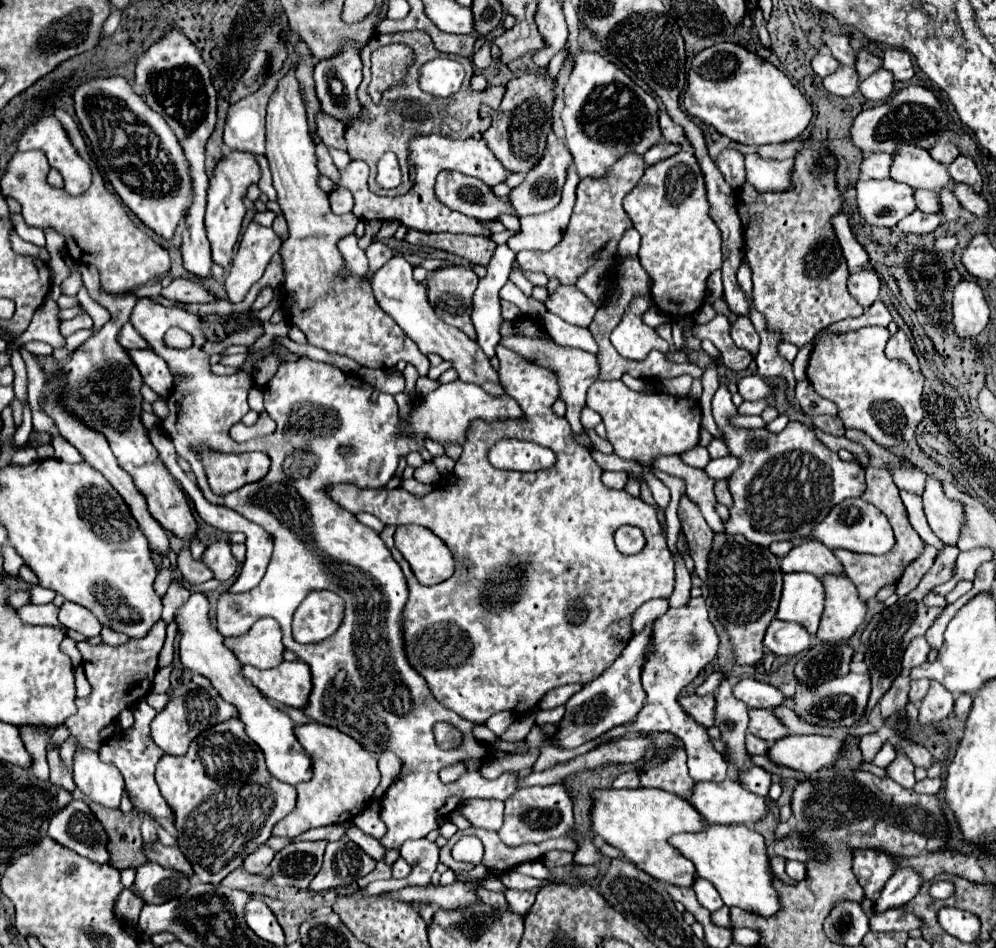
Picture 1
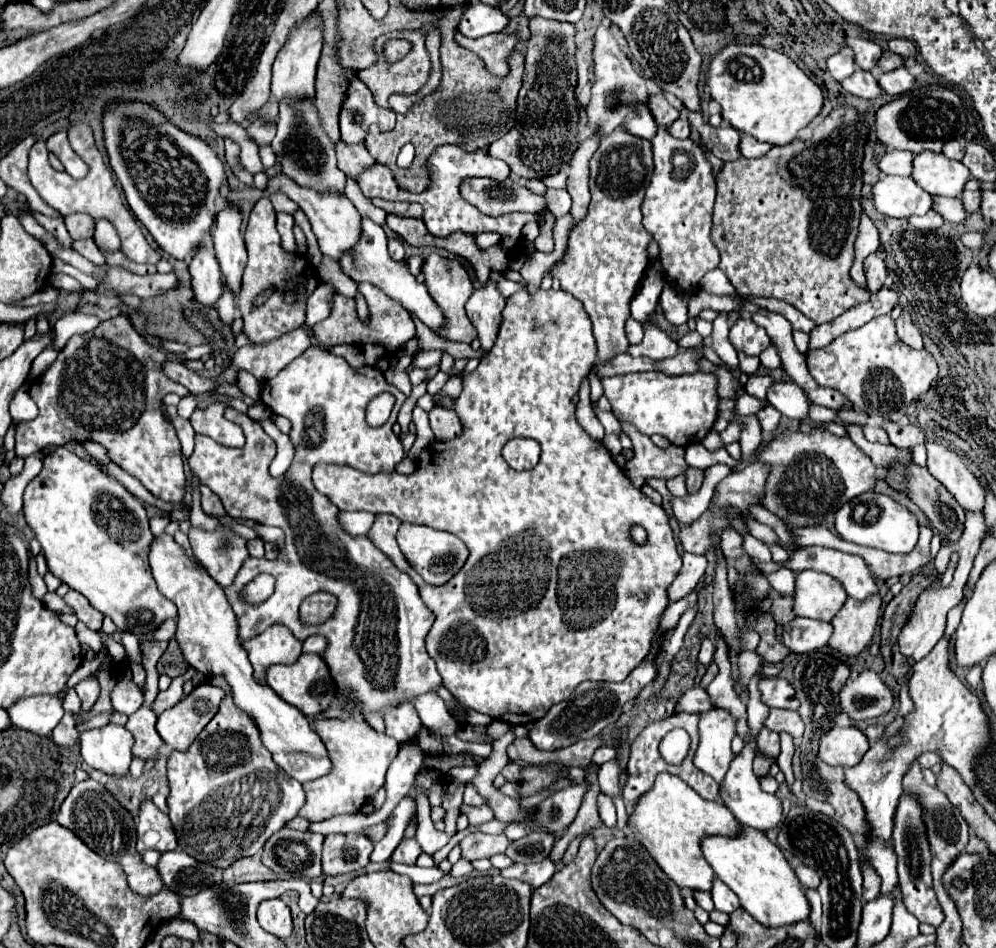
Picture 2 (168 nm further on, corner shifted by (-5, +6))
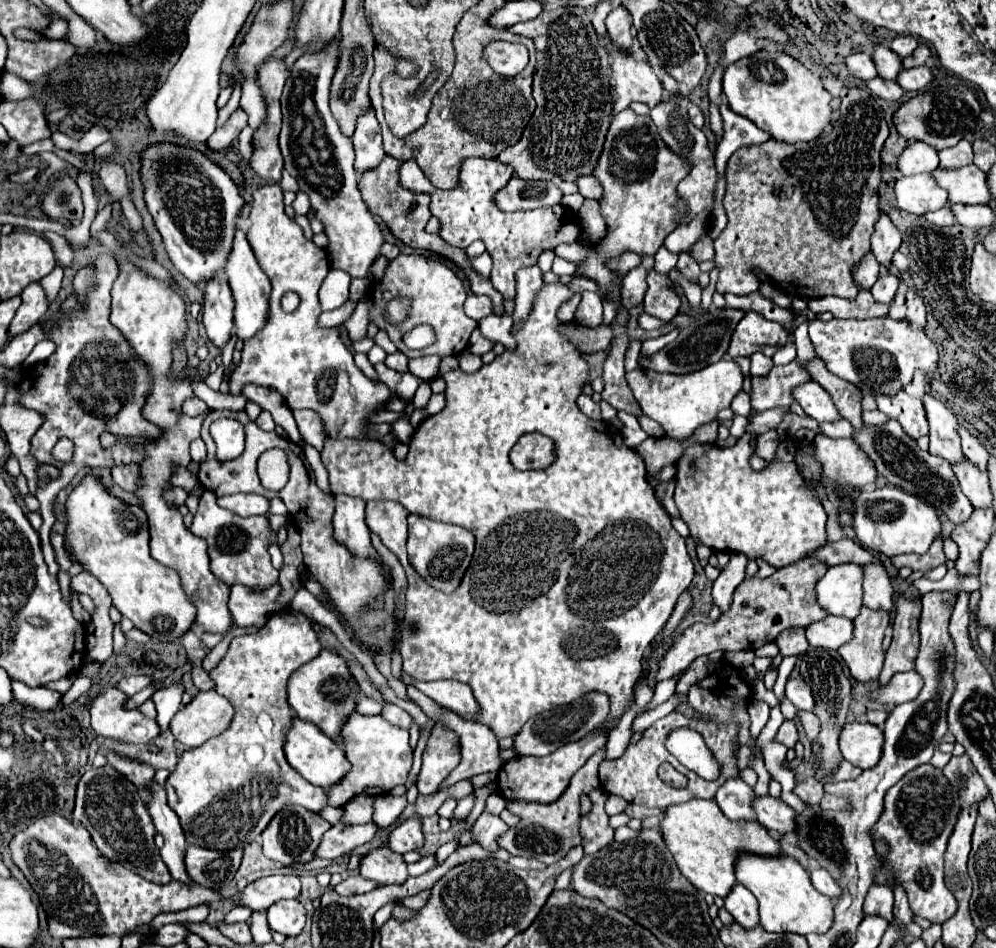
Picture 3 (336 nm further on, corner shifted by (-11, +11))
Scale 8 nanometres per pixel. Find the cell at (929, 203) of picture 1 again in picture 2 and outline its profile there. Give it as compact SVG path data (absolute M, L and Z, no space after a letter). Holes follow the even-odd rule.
M933 198L933 210L939 212L947 222L961 224L967 218L967 210L963 208L963 202L959 198Z

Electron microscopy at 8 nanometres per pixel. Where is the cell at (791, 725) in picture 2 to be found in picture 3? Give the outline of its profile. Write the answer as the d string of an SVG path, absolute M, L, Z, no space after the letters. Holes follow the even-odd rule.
M799 711L799 719L801 719L801 725L803 725L807 737L815 739L819 735L819 719L811 711Z

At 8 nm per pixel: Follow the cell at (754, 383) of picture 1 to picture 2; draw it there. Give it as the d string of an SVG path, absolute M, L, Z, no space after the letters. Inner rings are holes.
M777 382L777 386L769 390L767 400L787 418L793 418L793 420L809 418L809 400L803 388L797 386L795 382Z

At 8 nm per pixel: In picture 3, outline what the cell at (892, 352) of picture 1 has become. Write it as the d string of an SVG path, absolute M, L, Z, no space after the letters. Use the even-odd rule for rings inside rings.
M907 291L907 321L917 329L925 329L925 305L915 291Z

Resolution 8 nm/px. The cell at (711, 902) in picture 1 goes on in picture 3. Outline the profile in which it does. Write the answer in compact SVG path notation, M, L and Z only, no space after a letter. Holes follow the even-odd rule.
M735 885L731 893L725 897L725 909L733 915L735 921L739 921L745 929L751 929L759 923L757 913L757 899L745 889L743 885Z

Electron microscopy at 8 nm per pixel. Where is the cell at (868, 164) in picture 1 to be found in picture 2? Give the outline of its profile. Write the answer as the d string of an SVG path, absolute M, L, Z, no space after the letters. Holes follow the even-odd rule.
M889 150L881 162L879 168L883 174L893 176L909 176L913 170L913 154L909 150Z

